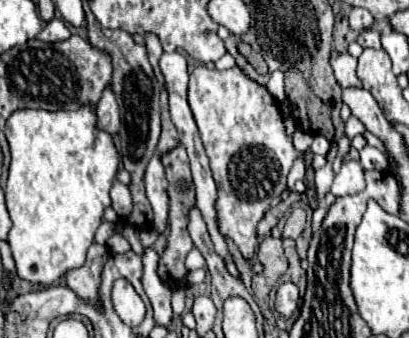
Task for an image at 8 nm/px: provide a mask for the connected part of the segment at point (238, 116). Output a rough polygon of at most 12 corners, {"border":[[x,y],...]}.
{"border":[[195,67],[189,107],[219,231],[251,259],[303,153],[239,67]]}

